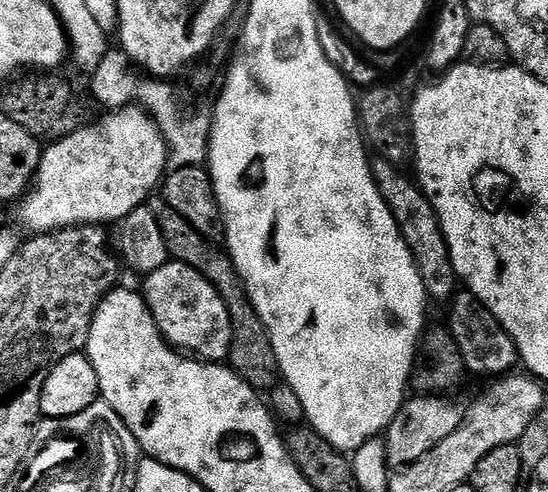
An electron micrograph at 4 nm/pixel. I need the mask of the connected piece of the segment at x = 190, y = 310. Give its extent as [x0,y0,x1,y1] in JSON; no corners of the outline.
[143,260,232,364]

